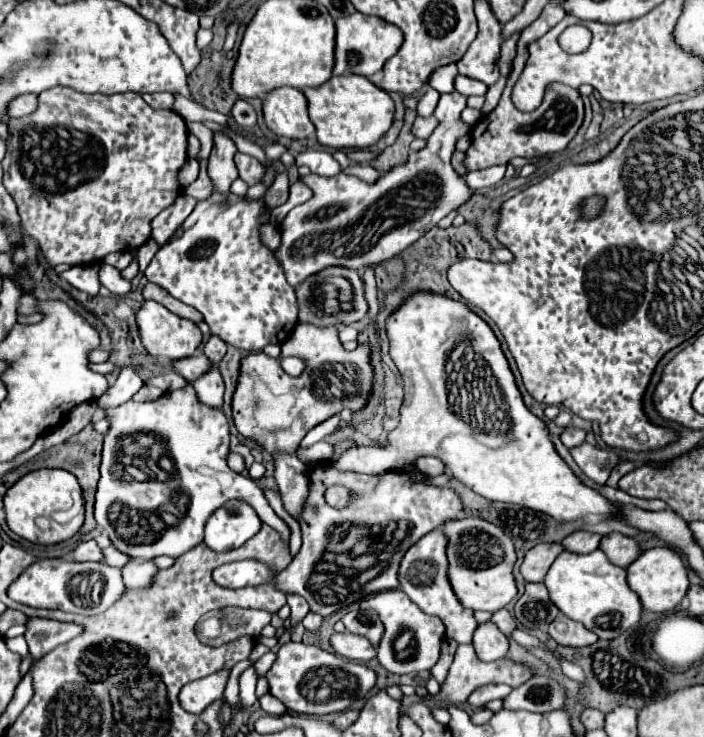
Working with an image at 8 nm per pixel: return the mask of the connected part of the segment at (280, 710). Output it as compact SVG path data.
M270 693L265 694L265 696L259 698L258 701L262 710L268 714L282 715L287 712L287 709L283 703L277 700L277 698L272 696Z

